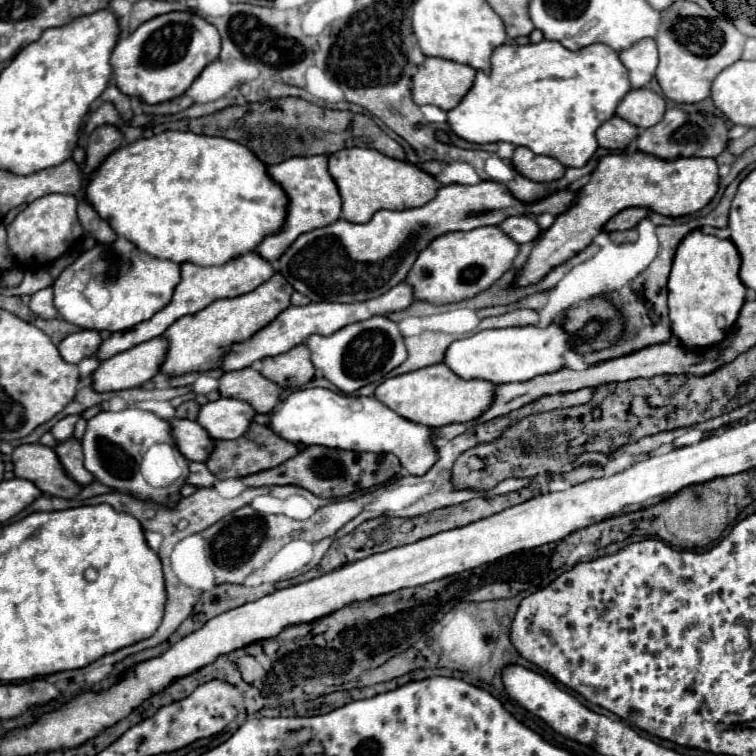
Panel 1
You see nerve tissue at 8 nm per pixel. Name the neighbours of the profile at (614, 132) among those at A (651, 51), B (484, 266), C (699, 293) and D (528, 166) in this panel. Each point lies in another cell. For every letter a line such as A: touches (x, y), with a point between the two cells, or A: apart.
A: apart
B: apart
C: apart
D: apart

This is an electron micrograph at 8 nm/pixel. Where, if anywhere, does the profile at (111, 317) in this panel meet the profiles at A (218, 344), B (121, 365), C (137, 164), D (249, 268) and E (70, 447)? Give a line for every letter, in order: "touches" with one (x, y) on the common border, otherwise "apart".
A: apart
B: apart
C: touches (147, 252)
D: touches (156, 311)
E: apart

